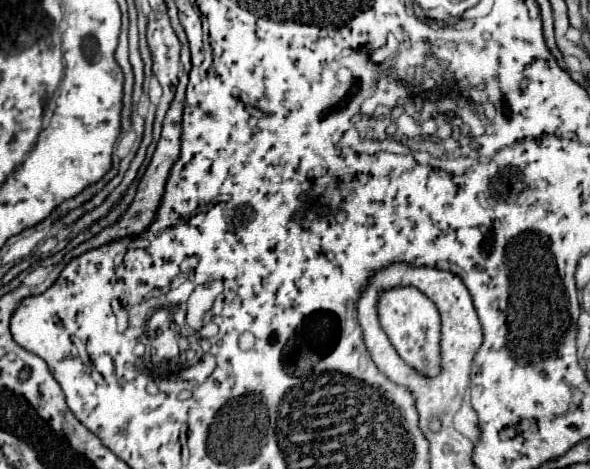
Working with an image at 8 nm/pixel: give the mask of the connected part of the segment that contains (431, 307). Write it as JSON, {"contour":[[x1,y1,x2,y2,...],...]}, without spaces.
{"contour":[[394,287,388,289,378,301,378,317,380,325,396,347,398,355,406,365,416,369,420,375,432,379,440,375,440,313,436,305,414,287]]}

